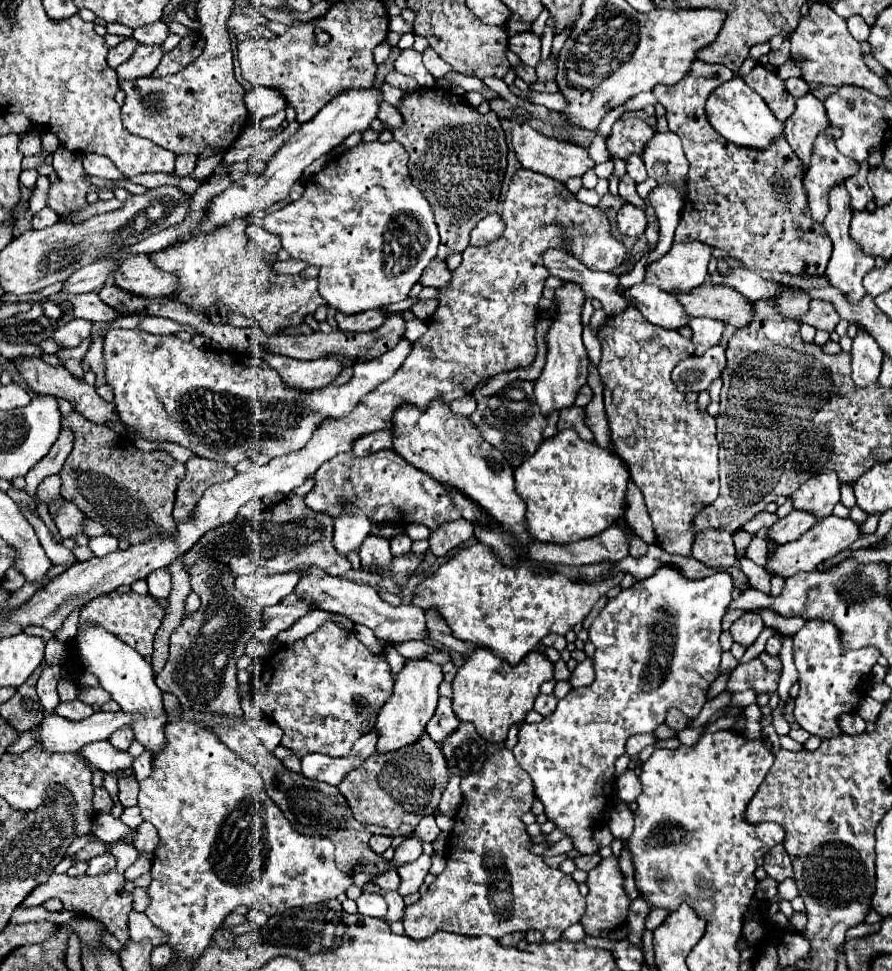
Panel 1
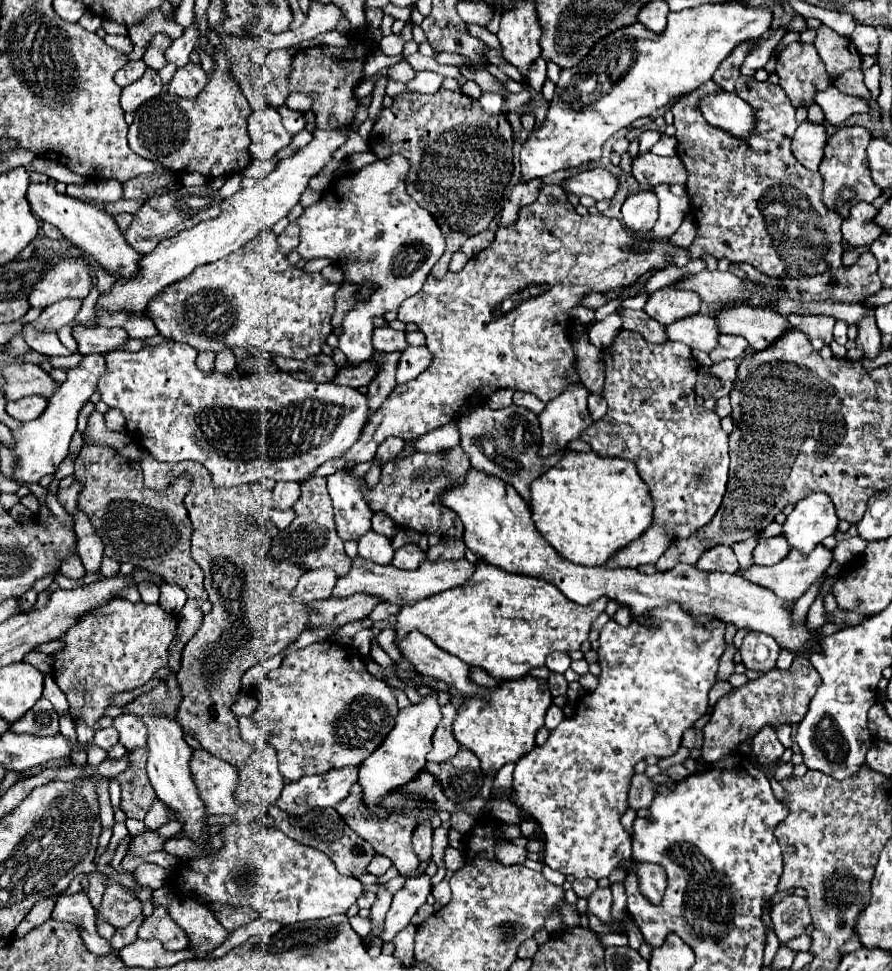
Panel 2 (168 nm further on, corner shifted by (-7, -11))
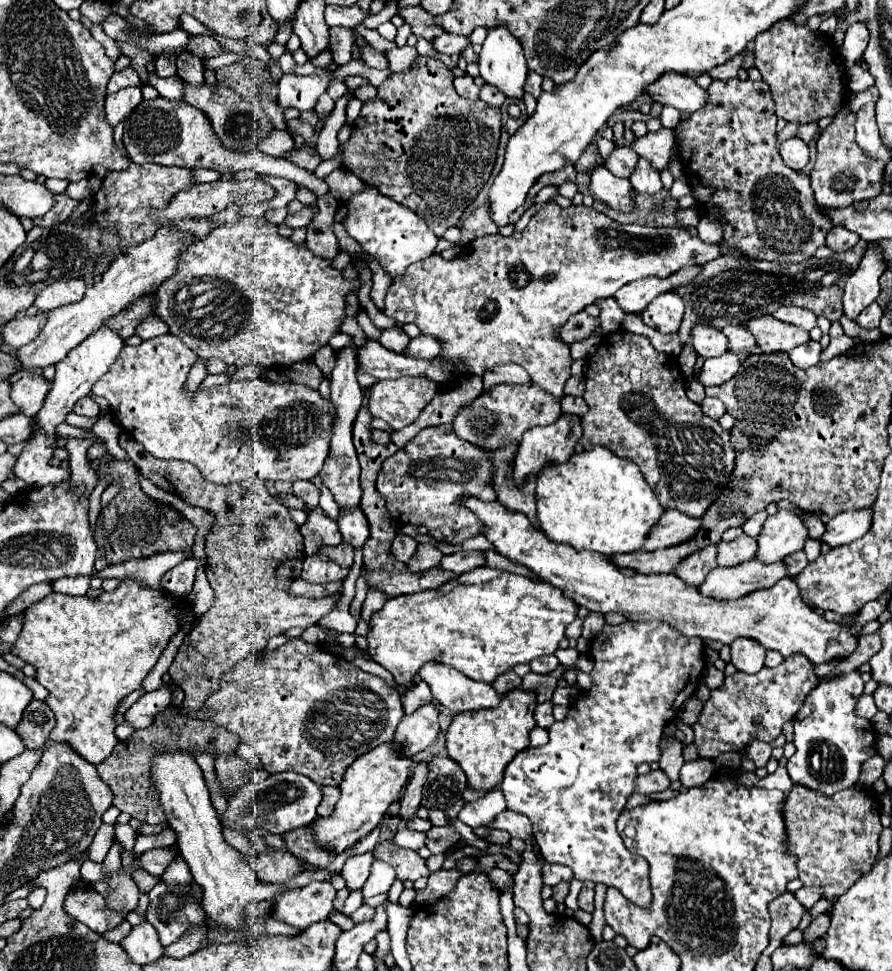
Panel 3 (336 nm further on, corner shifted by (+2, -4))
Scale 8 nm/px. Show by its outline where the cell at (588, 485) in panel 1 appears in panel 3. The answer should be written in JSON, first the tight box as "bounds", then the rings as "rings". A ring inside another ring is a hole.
{"bounds":[537,446,665,556],"rings":[[[603,446],[573,454],[565,464],[551,464],[537,478],[537,516],[541,530],[549,540],[569,544],[577,552],[591,550],[613,556],[641,550],[663,512],[665,508],[639,468]]]}

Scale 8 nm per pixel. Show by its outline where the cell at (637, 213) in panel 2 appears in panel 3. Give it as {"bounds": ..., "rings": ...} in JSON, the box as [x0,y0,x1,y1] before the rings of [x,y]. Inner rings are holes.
{"bounds":[629,158,663,194],"rings":[[[639,158],[637,168],[633,170],[633,176],[629,176],[629,180],[631,180],[633,188],[639,194],[655,194],[655,192],[659,192],[663,188],[661,178],[659,178],[659,172],[645,158]]]}

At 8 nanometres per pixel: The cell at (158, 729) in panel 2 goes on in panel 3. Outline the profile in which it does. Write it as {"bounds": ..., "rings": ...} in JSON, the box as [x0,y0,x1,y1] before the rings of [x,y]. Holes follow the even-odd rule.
{"bounds":[153,752,336,932],"rings":[[[165,752],[153,758],[153,782],[161,796],[161,804],[165,808],[165,816],[169,826],[175,828],[179,842],[177,848],[181,858],[189,864],[195,884],[203,890],[203,910],[205,914],[225,930],[239,932],[247,930],[247,914],[245,908],[251,902],[271,900],[287,889],[303,887],[315,880],[328,880],[336,873],[325,869],[317,871],[304,871],[299,876],[286,880],[283,884],[269,884],[261,882],[257,872],[245,864],[245,858],[231,848],[223,838],[223,826],[219,824],[217,812],[209,800],[209,790],[203,780],[203,772],[193,756],[183,752]]]}

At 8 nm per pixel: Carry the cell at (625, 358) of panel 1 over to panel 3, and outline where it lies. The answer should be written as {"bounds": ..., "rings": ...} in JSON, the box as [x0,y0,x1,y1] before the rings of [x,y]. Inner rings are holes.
{"bounds":[581,330,735,518],"rings":[[[625,330],[605,336],[597,352],[587,358],[583,400],[589,406],[589,412],[581,416],[583,448],[591,450],[599,444],[613,454],[635,462],[663,508],[675,508],[693,518],[701,518],[729,484],[735,468],[735,448],[731,446],[729,432],[723,430],[719,422],[705,416],[701,406],[685,396],[685,378],[677,360],[657,352],[649,338]]]}

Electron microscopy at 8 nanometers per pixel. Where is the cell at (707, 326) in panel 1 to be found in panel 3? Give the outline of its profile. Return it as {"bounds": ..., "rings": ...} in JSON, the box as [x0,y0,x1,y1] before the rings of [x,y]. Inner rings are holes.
{"bounds":[723,326,757,352],"rings":[[[727,326],[723,330],[723,334],[729,338],[729,350],[733,350],[733,352],[747,350],[747,348],[753,348],[757,344],[753,334],[745,326]]]}

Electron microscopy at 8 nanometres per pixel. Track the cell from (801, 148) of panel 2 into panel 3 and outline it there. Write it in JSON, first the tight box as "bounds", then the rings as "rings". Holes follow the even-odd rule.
{"bounds":[779,138,809,170],"rings":[[[801,138],[785,140],[779,146],[779,154],[781,154],[783,162],[793,170],[803,170],[805,164],[809,162],[809,148]]]}

